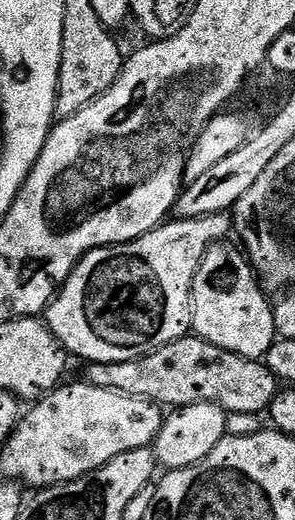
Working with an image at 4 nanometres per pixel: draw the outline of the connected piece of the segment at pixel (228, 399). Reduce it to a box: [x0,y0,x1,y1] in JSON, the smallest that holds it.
[83,333,278,415]

